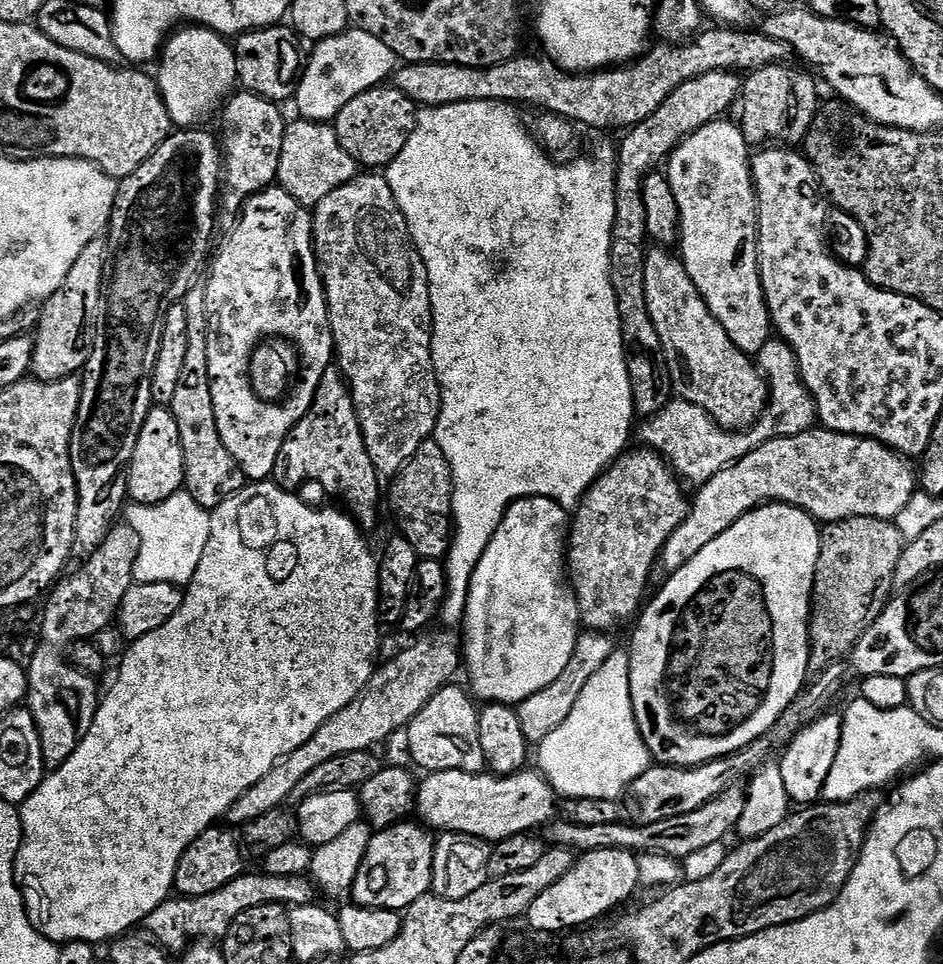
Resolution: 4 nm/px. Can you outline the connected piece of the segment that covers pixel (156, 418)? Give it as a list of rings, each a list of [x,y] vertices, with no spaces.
[[[153,406],[146,422],[142,422],[142,434],[138,434],[132,461],[126,469],[127,476],[126,496],[133,505],[161,504],[184,488],[182,438],[178,434],[178,422],[174,422],[171,407]]]

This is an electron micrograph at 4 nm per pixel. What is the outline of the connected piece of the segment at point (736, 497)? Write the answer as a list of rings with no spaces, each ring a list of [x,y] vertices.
[[[823,426],[814,427],[809,432],[803,432],[802,434],[794,434],[790,438],[774,438],[770,442],[750,450],[750,454],[746,454],[741,460],[730,465],[729,468],[723,468],[718,474],[714,474],[714,478],[710,478],[710,482],[699,485],[697,492],[700,493],[696,497],[694,495],[691,497],[690,507],[682,526],[678,526],[678,530],[674,530],[674,534],[670,534],[666,546],[660,551],[659,571],[664,571],[664,574],[676,572],[683,564],[690,562],[690,558],[694,558],[694,554],[700,553],[705,546],[710,546],[710,542],[714,542],[714,538],[718,538],[718,534],[726,534],[726,530],[730,530],[730,526],[734,526],[734,522],[738,522],[738,518],[750,514],[762,504],[789,504],[802,509],[806,514],[810,514],[813,520],[824,524],[833,524],[846,518],[882,518],[883,520],[895,521],[898,513],[906,506],[906,502],[910,502],[910,498],[918,490],[917,473],[914,471],[913,465],[911,468],[908,464],[911,463],[900,453],[884,444],[879,444],[877,440],[867,440],[865,436],[847,436],[841,432],[830,432]]]

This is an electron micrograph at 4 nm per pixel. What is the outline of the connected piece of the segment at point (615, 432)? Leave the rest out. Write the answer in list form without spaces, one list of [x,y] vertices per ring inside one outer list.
[[[471,100],[470,102],[458,102],[457,104],[438,106],[437,108],[421,107],[416,118],[414,134],[410,134],[410,142],[406,142],[406,146],[402,146],[402,154],[398,154],[398,158],[394,158],[394,162],[390,162],[386,169],[388,185],[390,186],[390,190],[394,190],[394,198],[406,218],[408,229],[412,235],[413,242],[416,243],[418,254],[422,254],[422,262],[426,262],[426,274],[430,282],[432,361],[434,362],[436,377],[440,383],[440,417],[436,423],[434,438],[438,442],[438,446],[442,446],[442,454],[446,454],[446,458],[452,467],[452,518],[454,521],[452,549],[449,550],[446,557],[448,597],[444,603],[443,610],[439,614],[439,619],[441,621],[445,620],[448,624],[456,625],[459,625],[464,619],[464,611],[468,605],[468,587],[472,581],[474,570],[478,566],[482,554],[486,554],[486,546],[490,546],[490,538],[494,538],[494,530],[498,530],[498,526],[502,522],[506,510],[516,500],[522,500],[527,496],[545,496],[554,502],[558,502],[566,509],[575,509],[580,501],[584,499],[585,494],[591,490],[592,484],[620,459],[622,453],[629,447],[628,435],[631,432],[633,435],[634,432],[634,424],[632,428],[634,409],[632,407],[632,383],[630,382],[630,374],[628,373],[628,354],[624,350],[620,311],[618,310],[618,302],[616,301],[614,286],[610,278],[610,238],[614,230],[614,216],[616,214],[616,161],[610,155],[609,157],[596,156],[592,161],[576,158],[571,162],[557,162],[544,151],[543,147],[538,143],[537,137],[529,129],[529,133],[524,129],[524,124],[520,121],[520,116],[516,112],[519,111],[513,105],[499,104],[497,100]]]

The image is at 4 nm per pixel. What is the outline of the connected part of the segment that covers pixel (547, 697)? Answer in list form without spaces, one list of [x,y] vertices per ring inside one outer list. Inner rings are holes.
[[[585,631],[578,638],[574,648],[574,654],[570,662],[566,665],[566,670],[546,686],[546,690],[538,690],[538,694],[530,694],[518,706],[518,720],[522,722],[522,732],[526,734],[529,745],[539,746],[543,740],[550,738],[566,718],[570,718],[570,710],[574,710],[574,702],[578,702],[578,694],[582,694],[582,689],[586,687],[586,682],[598,674],[598,669],[610,658],[612,652],[617,651],[618,644],[612,641],[613,637],[606,632]]]

